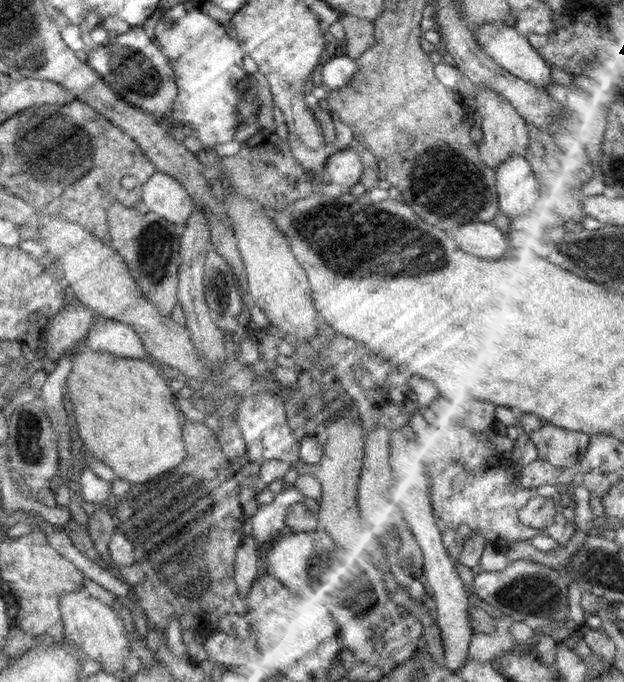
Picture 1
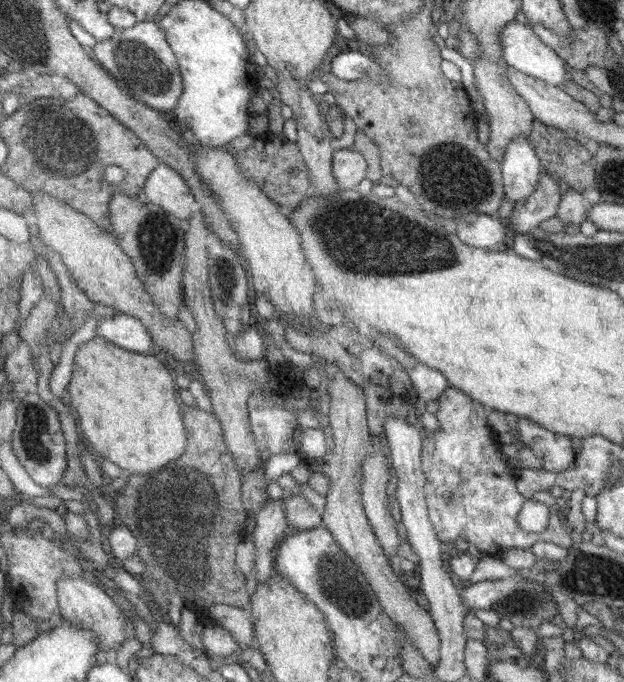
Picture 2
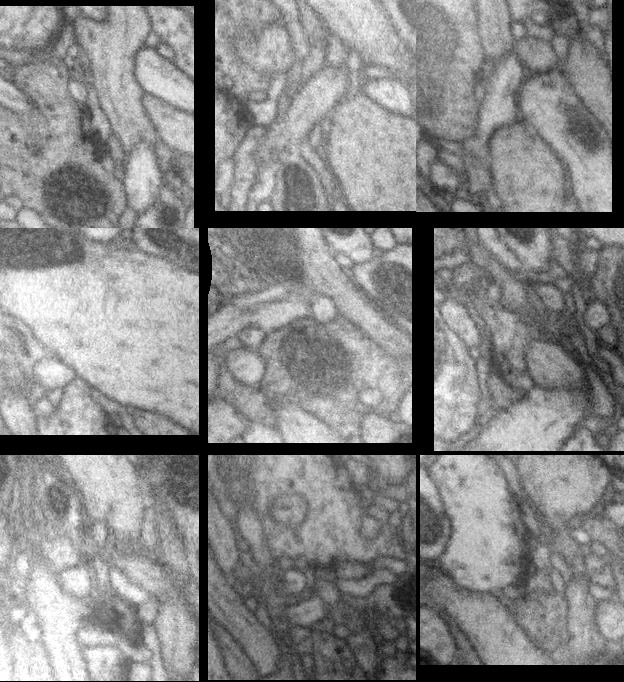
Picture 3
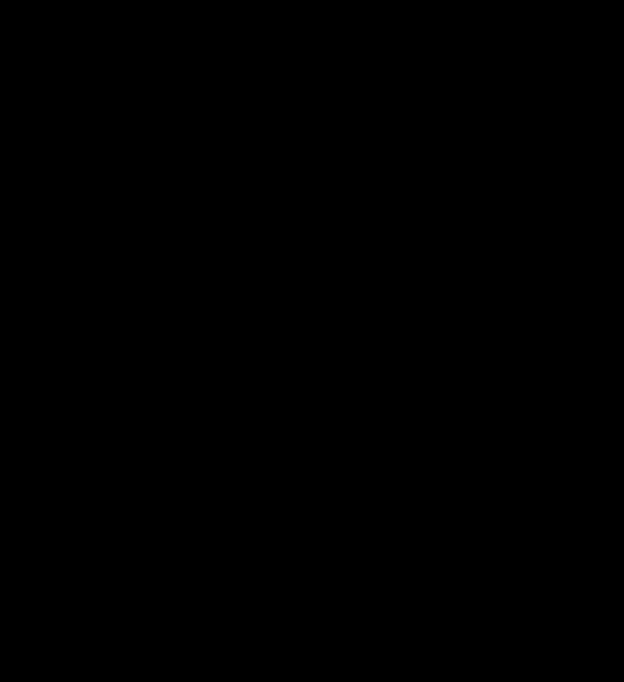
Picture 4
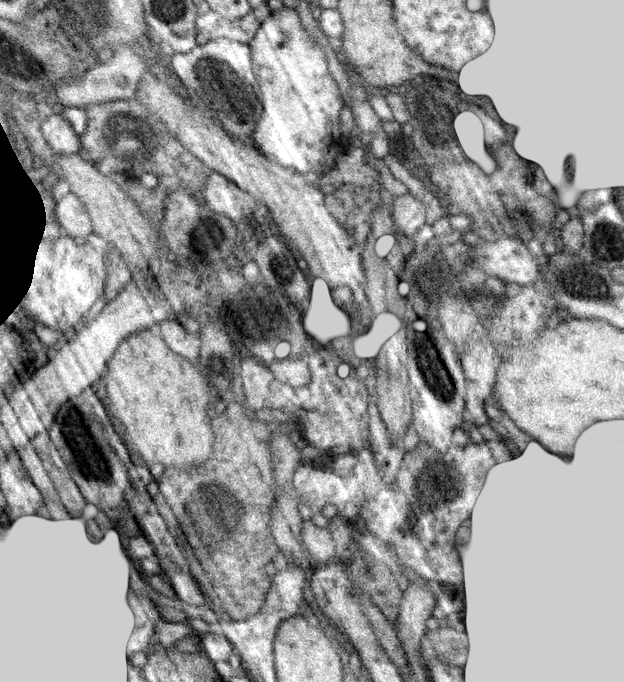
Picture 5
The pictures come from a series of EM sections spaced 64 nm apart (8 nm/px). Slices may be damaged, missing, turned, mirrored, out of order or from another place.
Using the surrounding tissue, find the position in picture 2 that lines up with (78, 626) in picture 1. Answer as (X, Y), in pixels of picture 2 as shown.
(82, 620)

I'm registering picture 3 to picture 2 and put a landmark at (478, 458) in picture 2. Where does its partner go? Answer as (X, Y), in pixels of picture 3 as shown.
(315, 470)

